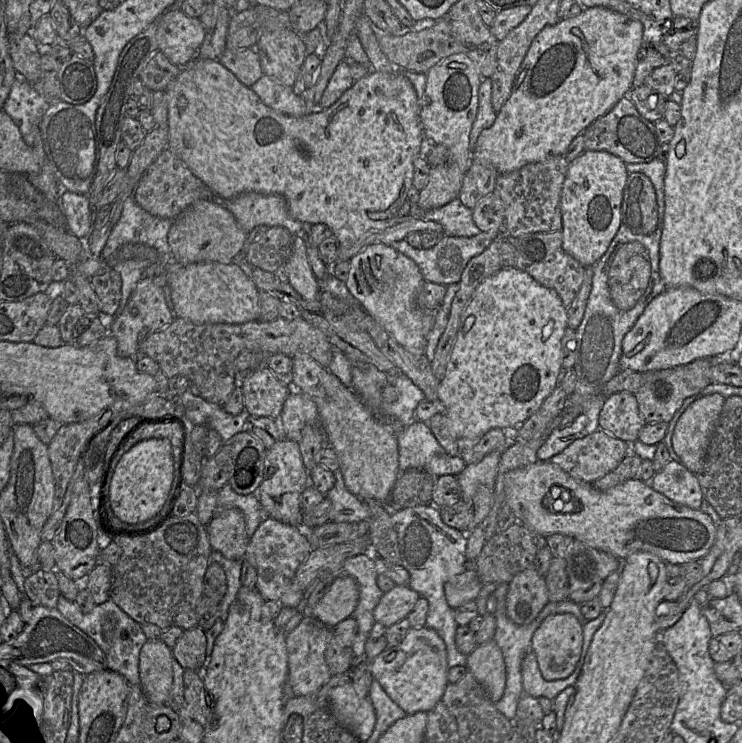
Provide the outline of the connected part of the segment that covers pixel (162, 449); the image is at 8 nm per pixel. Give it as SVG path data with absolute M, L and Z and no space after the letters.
M158 438L139 439L119 459L108 486L110 505L114 515L129 523L152 517L164 507L176 474L170 441Z

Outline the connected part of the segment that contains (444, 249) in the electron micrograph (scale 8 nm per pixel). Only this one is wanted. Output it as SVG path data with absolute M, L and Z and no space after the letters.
M502 230L480 232L472 237L456 237L442 235L436 245L429 249L415 249L406 240L393 242L390 246L412 259L418 266L425 281L448 286L459 283L462 272L469 260L481 254L496 238L503 234Z

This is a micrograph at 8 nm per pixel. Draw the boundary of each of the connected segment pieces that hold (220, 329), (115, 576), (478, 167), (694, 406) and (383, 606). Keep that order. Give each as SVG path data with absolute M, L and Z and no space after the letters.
M174 317L165 328L146 337L140 345L140 353L156 361L167 378L179 374L187 376L200 392L200 396L210 403L223 407L237 386L241 386L243 374L236 373L234 362L241 351L248 349L256 353L270 356L284 354L293 358L296 354L305 354L313 358L319 365L327 368L333 356L333 345L322 331L307 323L302 317L292 321L283 318L263 322L250 321L243 324L195 324L186 319Z
M196 514L184 518L173 517L157 531L137 536L127 533L114 533L114 541L120 546L122 554L112 566L110 599L131 619L140 625L150 623L161 630L179 627L184 631L198 627L196 608L204 596L204 577L212 562L212 547L207 526L199 521Z
M472 161L464 175L458 196L463 205L473 209L482 198L493 193L498 174L492 165Z
M717 393L697 399L687 407L675 426L673 449L682 464L694 474L704 467L710 438L725 400Z
M395 585L385 592L373 610L376 622L389 627L406 618L420 595L407 585Z

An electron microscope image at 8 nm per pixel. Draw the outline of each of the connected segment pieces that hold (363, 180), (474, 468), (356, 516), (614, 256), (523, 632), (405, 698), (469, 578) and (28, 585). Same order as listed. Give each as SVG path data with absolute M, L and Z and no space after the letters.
M196 57L189 64L181 67L177 78L165 90L168 102L168 147L186 166L198 177L215 199L229 200L241 194L255 192L265 195L278 194L283 196L288 205L290 215L304 224L325 224L328 226L338 245L353 244L370 230L384 230L389 227L389 221L397 216L398 211L409 197L413 185L414 159L421 155L421 145L424 138L420 122L420 104L415 89L403 72L370 71L366 76L354 82L341 97L329 108L313 109L302 117L288 116L265 105L250 87L241 83L219 60L201 59Z
M493 451L479 463L466 465L456 476L463 501L471 501L479 488L494 488L502 453L503 451Z
M340 469L335 470L333 473L335 475L335 484L326 495L326 498L332 503L329 516L330 522L353 523L368 520L370 517L368 506L347 489Z
M655 158L648 163L626 164L628 174L640 172L648 176L655 188L658 206L658 223L654 232L649 235L634 234L629 227L621 224L604 255L593 267L593 278L590 295L588 297L583 319L576 330L576 361L573 369L576 373L576 385L572 394L567 397L564 408L560 414L560 423L551 432L545 443L537 452L539 461L549 461L553 456L564 451L575 440L582 439L599 429L599 415L606 397L602 394L604 385L619 371L619 361L622 354L622 341L624 336L634 326L637 319L644 312L647 305L666 286L659 272L659 244L664 222L665 195L664 177L666 163Z
M502 583L493 592L494 597L497 599L494 615L496 618L495 633L493 640L497 643L502 651L505 666L506 666L506 684L502 697L496 703L494 703L496 709L501 712L505 717L511 720L515 725L516 710L519 698L525 693L522 684L521 666L524 657L527 653L532 651L532 637L543 620L552 614L569 613L574 615L583 625L586 620L581 613L581 604L577 604L573 601L566 600L561 602L549 602L537 615L537 617L529 624L518 625L510 620L506 614L506 596L508 593L509 585Z
M427 626L411 627L397 646L387 647L370 664L372 676L407 714L427 713L435 707L449 683L448 669L445 642L434 629Z
M474 564L468 565L462 573L444 584L445 598L453 609L467 601L474 601L479 591L480 581L474 569Z
M39 570L25 579L25 598L48 608L56 608L60 590L55 571Z

